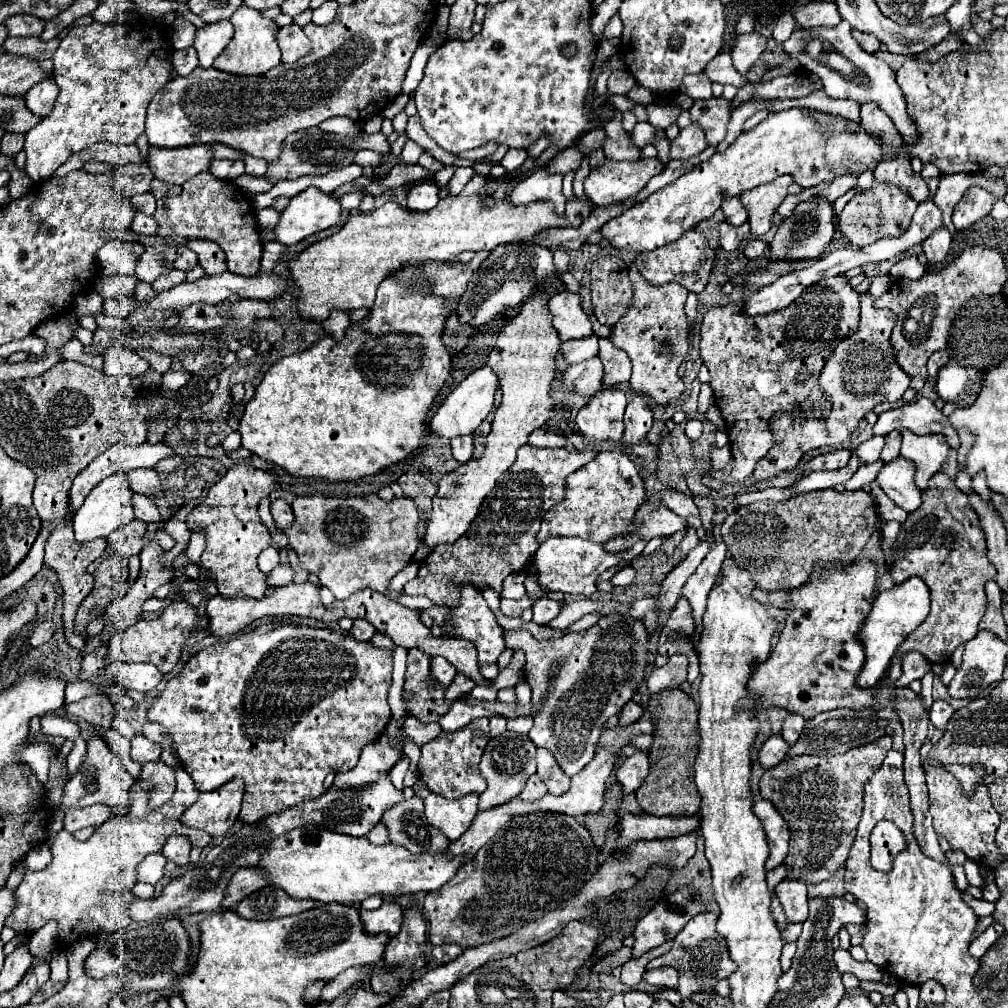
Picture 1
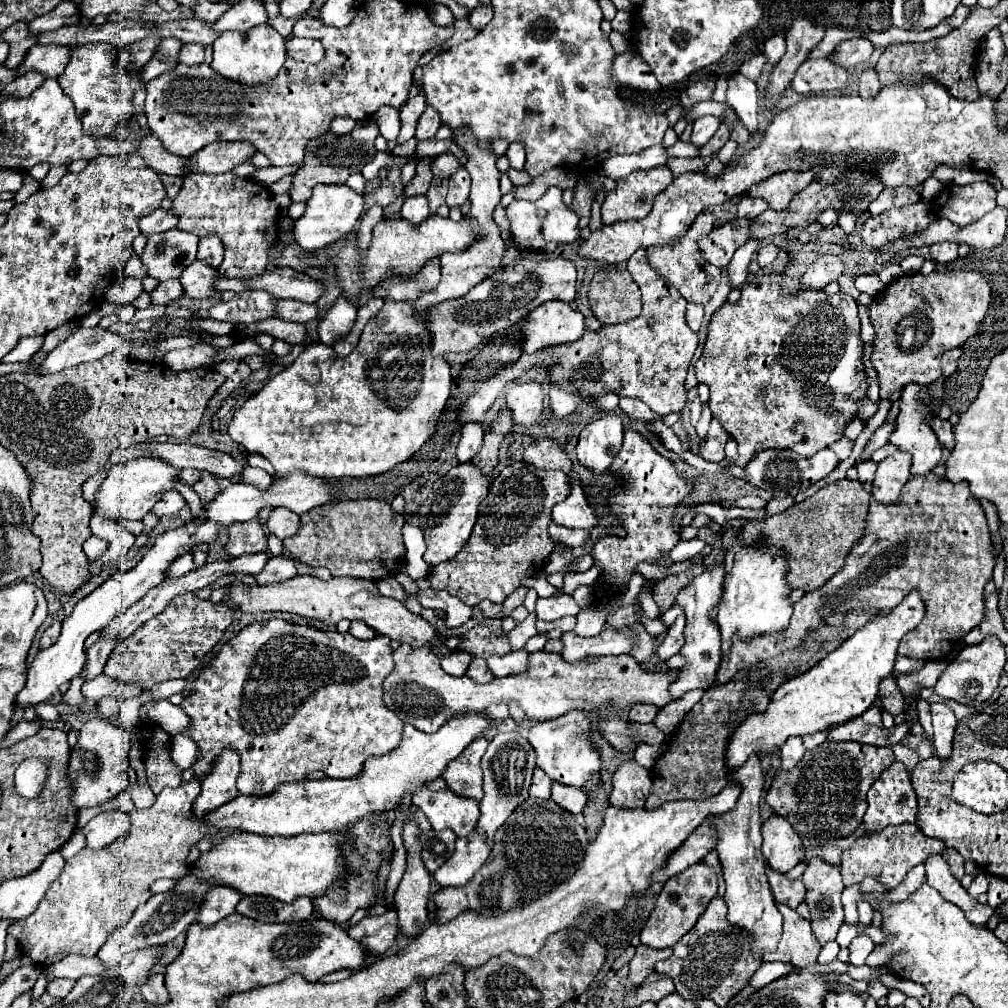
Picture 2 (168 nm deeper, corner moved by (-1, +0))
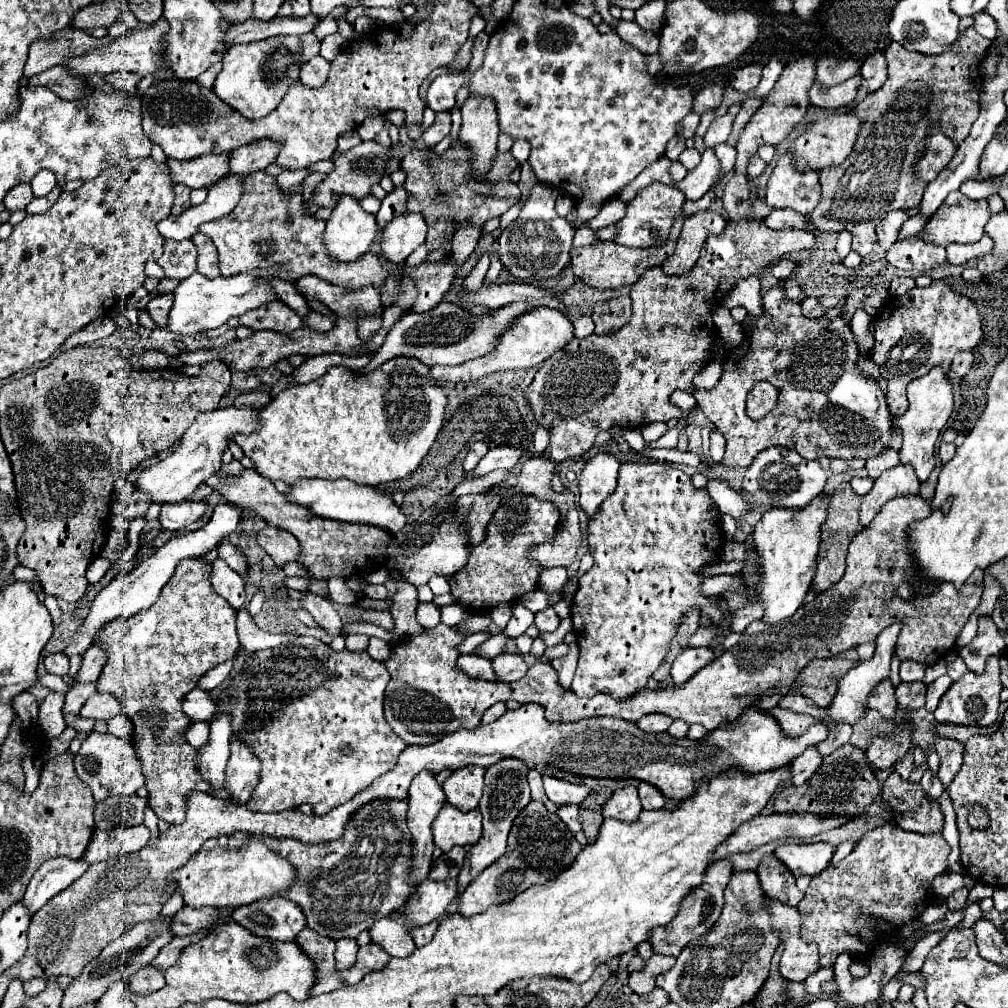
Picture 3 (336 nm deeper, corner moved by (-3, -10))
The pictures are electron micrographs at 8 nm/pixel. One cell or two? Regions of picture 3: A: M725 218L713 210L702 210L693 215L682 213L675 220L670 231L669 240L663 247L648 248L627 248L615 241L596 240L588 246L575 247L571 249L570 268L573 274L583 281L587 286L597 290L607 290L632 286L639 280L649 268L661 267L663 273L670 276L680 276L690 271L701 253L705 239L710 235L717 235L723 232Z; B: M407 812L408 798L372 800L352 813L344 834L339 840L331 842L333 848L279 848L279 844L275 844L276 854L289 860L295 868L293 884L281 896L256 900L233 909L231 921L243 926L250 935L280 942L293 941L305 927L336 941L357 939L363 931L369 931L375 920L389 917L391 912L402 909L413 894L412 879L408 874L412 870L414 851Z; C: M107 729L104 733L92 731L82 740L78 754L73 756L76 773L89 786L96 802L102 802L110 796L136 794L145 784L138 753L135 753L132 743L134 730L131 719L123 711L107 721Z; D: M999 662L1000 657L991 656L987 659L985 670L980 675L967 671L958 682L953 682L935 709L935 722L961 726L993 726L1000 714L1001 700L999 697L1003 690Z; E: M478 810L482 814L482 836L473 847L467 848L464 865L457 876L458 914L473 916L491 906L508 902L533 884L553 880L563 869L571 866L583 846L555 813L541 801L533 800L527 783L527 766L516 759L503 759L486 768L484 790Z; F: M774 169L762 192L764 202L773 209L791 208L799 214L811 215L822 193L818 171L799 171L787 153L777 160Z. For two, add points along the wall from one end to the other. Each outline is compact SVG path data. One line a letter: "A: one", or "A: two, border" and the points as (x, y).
A: two, border (688, 215), (682, 222), (679, 235), (675, 241), (674, 251), (659, 266)
B: two, border (281, 896), (290, 899), (298, 906), (304, 916), (306, 926)
C: two, border (108, 731), (122, 739), (131, 741)
D: one
E: two, border (531, 798), (514, 818), (507, 834), (504, 853), (488, 865), (459, 895)
F: one

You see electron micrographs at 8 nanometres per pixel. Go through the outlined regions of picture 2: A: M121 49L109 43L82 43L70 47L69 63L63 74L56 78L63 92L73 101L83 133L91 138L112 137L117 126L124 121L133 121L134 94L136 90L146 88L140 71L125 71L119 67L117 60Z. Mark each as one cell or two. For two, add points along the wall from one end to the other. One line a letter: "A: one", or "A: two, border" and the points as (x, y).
A: one

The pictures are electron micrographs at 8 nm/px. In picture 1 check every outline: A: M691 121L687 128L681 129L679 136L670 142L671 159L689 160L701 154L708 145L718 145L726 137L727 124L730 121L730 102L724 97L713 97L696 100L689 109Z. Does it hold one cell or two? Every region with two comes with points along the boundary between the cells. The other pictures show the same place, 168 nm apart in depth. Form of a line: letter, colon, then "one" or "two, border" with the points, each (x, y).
A: two, border (692, 123), (700, 126), (708, 144)

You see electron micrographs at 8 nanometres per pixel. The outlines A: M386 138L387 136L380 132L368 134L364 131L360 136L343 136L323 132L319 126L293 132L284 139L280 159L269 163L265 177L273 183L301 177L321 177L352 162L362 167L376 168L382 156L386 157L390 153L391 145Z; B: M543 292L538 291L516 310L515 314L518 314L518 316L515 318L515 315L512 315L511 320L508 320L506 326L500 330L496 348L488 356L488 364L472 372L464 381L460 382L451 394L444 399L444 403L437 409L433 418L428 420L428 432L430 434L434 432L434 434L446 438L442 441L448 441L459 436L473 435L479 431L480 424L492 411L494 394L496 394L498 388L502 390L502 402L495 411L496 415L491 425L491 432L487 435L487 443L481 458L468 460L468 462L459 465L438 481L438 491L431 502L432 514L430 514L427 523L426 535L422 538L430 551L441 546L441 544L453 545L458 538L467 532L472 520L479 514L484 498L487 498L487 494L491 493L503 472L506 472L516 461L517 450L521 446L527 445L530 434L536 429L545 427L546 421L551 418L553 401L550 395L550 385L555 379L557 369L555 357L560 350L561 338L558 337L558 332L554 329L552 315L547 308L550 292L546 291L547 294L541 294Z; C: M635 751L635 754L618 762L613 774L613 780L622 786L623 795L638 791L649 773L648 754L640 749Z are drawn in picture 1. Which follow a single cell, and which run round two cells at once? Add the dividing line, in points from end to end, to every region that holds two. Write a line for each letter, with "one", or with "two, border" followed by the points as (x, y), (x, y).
A: two, border (382, 155), (372, 149), (358, 149), (351, 156), (352, 161)
B: two, border (487, 364), (499, 377), (499, 387)
C: one

